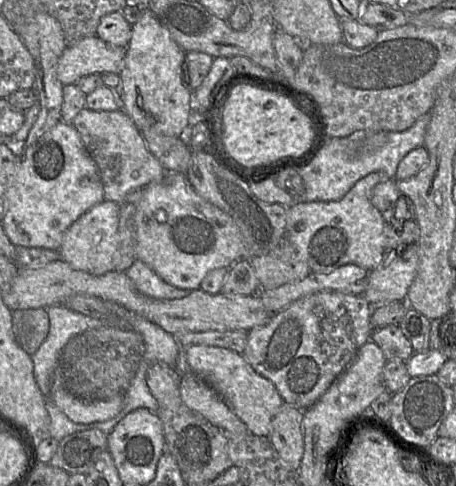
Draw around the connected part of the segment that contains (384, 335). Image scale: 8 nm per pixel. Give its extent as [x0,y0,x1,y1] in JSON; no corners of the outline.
[370,325,414,361]

